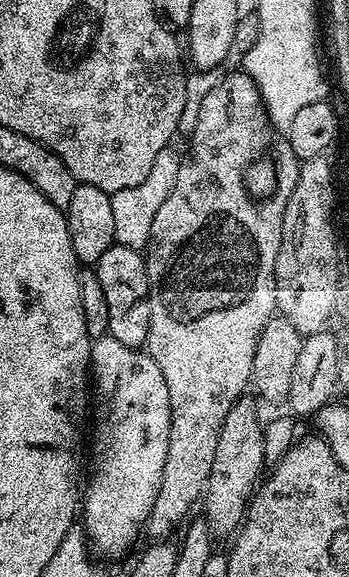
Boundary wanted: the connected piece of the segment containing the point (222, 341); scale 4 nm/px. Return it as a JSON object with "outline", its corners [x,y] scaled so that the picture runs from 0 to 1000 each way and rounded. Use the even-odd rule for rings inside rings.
{"outline":[[[679,120],[670,130],[636,128],[616,154],[605,154],[570,182],[559,224],[536,241],[542,263],[519,269],[501,321],[479,348],[456,355],[444,383],[433,383],[433,411],[415,442],[433,522],[421,607],[444,633],[456,633],[467,660],[479,660],[490,716],[467,834],[456,841],[456,861],[444,861],[444,875],[410,915],[413,925],[430,927],[427,934],[438,938],[493,929],[484,925],[544,898],[553,870],[585,860],[593,827],[605,827],[605,806],[616,801],[628,744],[639,744],[662,702],[673,702],[716,669],[731,598],[794,539],[788,445],[799,445],[822,341],[834,341],[845,314],[857,314],[862,282],[828,246],[805,244],[788,277],[794,322],[779,340],[745,348],[719,341],[702,324],[702,302],[728,281],[725,260],[756,237],[759,220],[765,201],[725,135],[691,120]]]}

